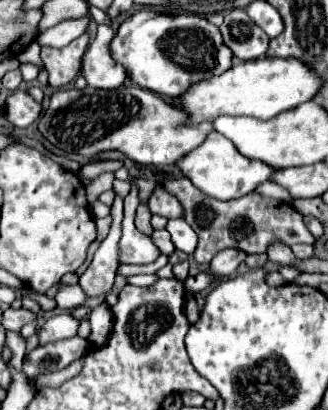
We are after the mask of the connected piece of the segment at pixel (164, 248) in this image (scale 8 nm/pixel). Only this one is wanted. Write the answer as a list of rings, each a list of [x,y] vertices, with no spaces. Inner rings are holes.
[[[155,230],[155,232],[153,232],[153,242],[157,244],[157,248],[159,248],[165,256],[173,254],[173,250],[175,250],[175,246],[173,246],[171,236],[169,236],[167,230]]]

